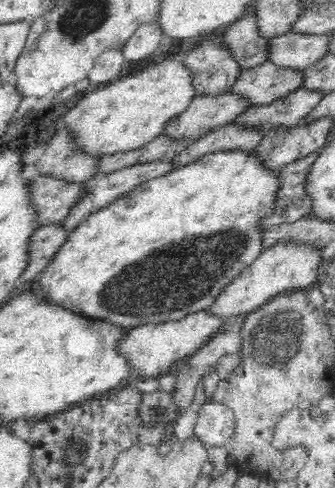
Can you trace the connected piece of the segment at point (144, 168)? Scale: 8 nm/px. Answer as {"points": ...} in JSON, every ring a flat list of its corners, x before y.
{"points":[[174,159,153,160,125,166,112,173,100,174,95,179,86,181,88,195,72,208,71,214,63,222,67,229,75,229,85,219,98,210,109,206,138,184,157,178,179,166]]}

